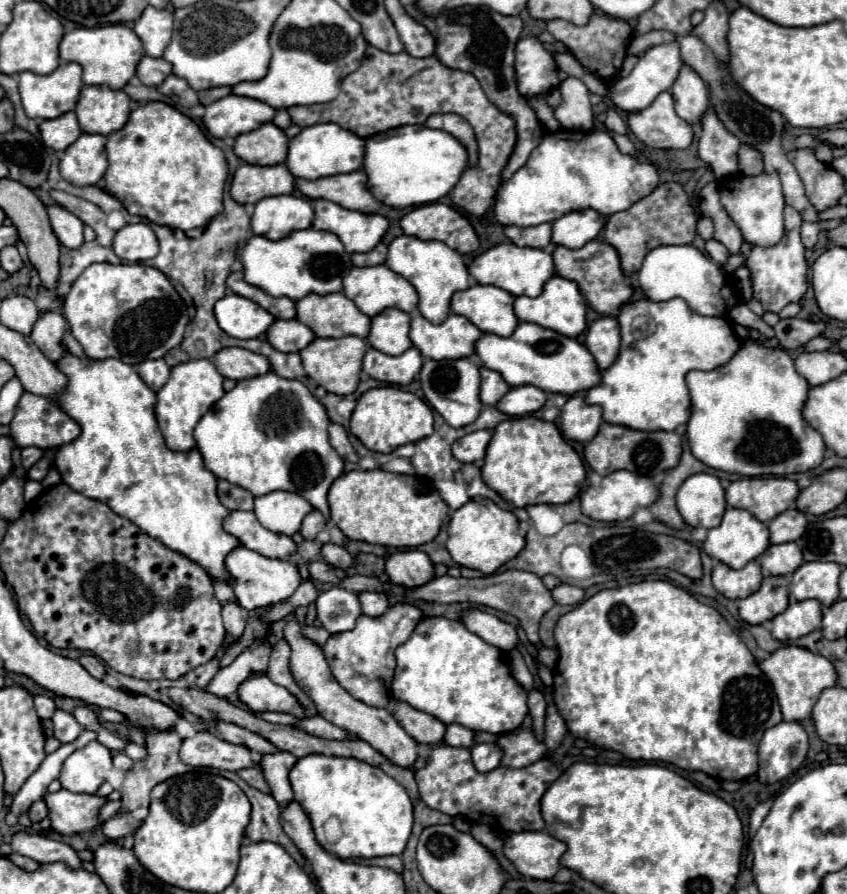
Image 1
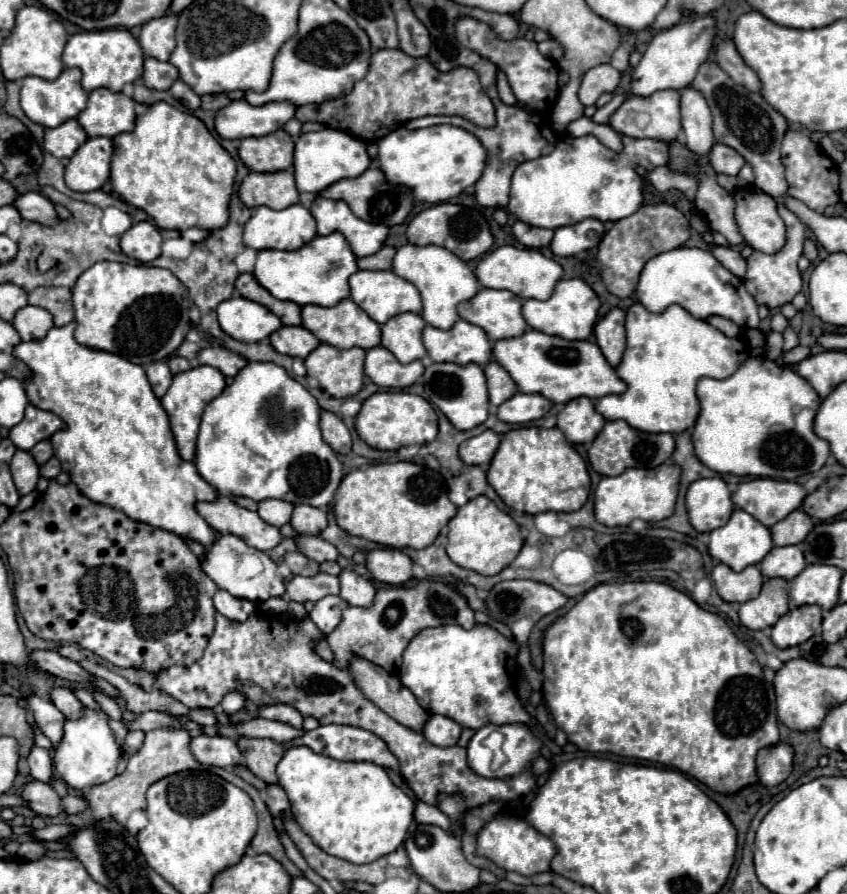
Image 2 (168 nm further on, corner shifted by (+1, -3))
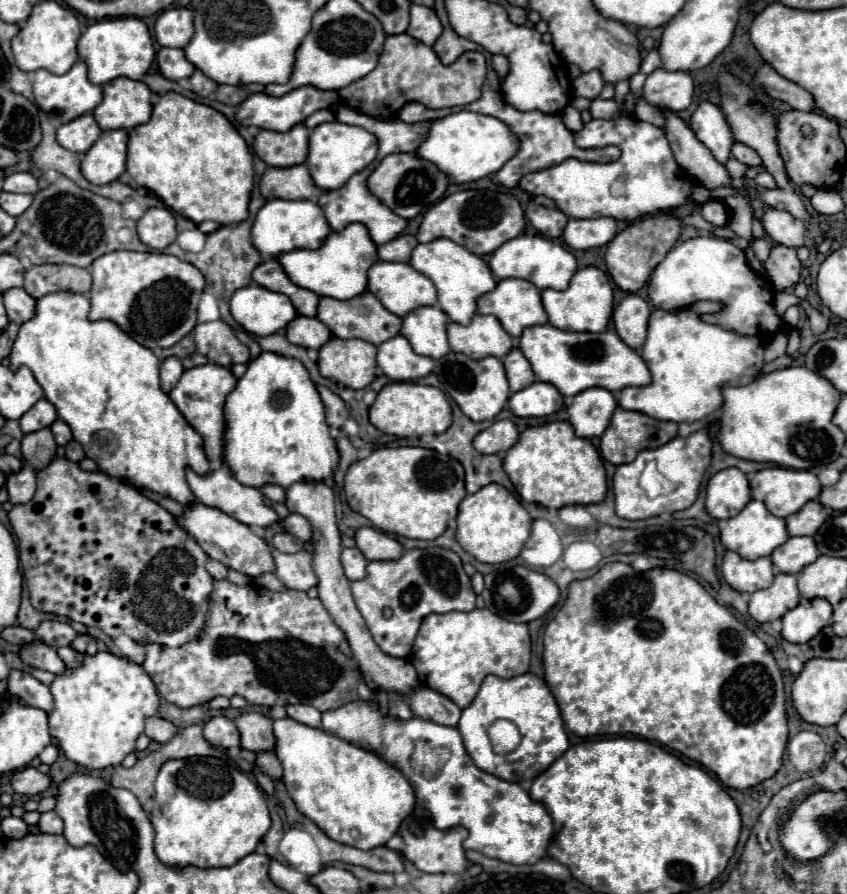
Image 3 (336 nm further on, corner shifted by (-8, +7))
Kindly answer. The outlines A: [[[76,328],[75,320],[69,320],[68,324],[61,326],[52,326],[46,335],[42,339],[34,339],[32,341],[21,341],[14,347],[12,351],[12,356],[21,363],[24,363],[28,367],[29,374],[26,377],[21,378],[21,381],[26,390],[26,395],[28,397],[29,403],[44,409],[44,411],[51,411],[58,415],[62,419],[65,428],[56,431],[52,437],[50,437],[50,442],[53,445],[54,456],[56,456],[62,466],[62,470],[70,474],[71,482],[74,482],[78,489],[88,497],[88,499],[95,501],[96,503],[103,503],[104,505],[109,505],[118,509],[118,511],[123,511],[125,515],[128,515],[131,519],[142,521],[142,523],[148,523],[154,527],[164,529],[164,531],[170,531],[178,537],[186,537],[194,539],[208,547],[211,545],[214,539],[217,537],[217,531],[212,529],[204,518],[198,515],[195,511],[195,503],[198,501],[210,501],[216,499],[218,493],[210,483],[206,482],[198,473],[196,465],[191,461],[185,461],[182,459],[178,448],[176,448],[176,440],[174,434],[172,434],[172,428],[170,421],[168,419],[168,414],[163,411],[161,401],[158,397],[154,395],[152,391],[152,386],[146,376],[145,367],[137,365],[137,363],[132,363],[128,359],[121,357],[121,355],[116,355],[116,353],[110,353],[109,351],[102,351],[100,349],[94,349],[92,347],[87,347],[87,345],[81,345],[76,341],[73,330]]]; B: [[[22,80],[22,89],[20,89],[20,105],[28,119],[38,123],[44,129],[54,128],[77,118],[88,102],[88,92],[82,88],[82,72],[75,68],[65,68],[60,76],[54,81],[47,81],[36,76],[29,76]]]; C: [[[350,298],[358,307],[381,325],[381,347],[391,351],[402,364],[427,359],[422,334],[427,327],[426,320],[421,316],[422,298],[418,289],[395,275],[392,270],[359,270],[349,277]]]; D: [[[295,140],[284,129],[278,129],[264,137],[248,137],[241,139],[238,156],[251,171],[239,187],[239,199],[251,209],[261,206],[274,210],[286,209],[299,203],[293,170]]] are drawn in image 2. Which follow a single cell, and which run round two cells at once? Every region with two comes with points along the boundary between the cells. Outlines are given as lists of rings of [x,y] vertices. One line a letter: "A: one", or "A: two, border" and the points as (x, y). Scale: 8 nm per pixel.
A: one
B: one
C: two, border (420, 314), (409, 311), (395, 314), (381, 326)
D: two, border (292, 168), (276, 172), (251, 172)

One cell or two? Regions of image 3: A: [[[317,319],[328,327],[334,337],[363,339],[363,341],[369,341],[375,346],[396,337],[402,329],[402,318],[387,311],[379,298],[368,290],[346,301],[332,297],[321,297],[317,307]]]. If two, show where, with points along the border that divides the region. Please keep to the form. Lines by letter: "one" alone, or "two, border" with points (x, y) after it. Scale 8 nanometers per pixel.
A: one

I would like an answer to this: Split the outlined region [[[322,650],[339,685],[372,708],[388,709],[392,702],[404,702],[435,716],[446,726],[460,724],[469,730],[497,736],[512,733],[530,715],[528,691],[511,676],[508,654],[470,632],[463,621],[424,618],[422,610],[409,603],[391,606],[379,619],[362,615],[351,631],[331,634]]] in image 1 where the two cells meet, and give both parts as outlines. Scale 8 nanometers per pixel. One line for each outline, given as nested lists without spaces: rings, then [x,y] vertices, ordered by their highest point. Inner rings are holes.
[[[397,603],[379,619],[362,615],[351,631],[331,634],[322,650],[339,685],[367,706],[388,709],[393,702],[390,688],[396,668],[394,652],[410,638],[421,619],[422,610],[419,607]]]
[[[422,617],[410,638],[397,647],[394,656],[396,668],[390,688],[392,701],[407,703],[420,712],[435,716],[446,726],[460,724],[469,730],[499,736],[512,733],[530,715],[528,691],[511,676],[508,654],[470,632],[463,621],[448,620],[445,617]]]

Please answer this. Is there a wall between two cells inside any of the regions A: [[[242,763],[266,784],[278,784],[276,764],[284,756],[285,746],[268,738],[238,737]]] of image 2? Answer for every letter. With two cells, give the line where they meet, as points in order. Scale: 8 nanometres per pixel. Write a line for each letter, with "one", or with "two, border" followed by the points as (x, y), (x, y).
A: one

